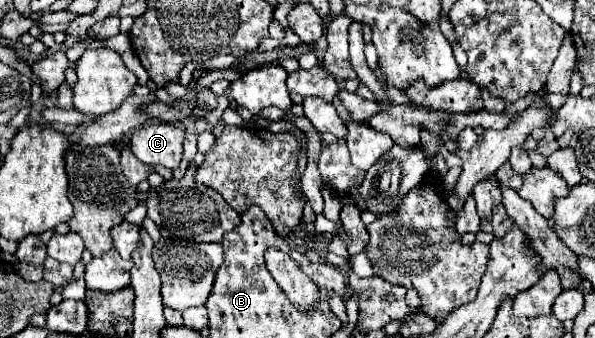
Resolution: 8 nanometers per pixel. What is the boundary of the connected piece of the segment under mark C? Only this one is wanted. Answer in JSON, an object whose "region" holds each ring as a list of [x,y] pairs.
{"region":[[[151,121],[145,123],[131,135],[131,151],[145,165],[163,165],[167,169],[175,169],[183,157],[183,129]]]}

